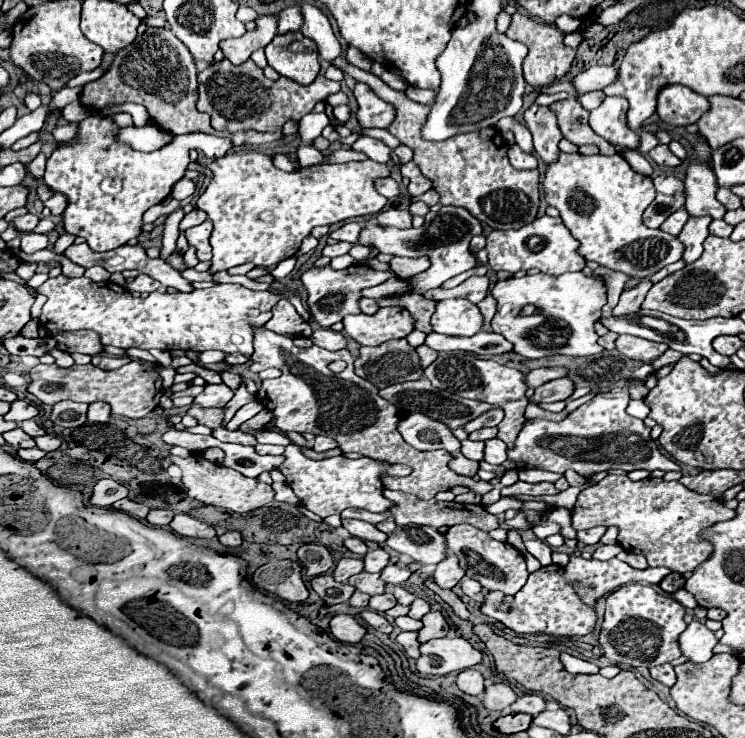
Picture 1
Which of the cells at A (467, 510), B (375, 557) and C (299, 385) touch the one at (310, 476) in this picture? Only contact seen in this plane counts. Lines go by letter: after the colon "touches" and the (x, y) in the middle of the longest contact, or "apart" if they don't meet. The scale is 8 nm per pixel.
A: touches (387, 499)
B: apart
C: touches (391, 464)

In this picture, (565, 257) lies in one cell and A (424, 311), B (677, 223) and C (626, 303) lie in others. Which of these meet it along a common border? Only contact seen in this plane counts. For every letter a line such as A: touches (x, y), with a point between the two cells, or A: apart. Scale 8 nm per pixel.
A: apart
B: apart
C: apart

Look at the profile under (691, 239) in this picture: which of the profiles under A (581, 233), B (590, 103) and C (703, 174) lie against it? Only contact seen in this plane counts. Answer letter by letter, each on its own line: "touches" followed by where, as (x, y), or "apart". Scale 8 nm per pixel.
A: touches (683, 244)
B: apart
C: touches (702, 215)

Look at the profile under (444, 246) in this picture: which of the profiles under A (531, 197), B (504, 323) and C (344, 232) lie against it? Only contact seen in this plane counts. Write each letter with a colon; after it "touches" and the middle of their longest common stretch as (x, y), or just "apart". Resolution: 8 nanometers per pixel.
A: touches (466, 209)
B: apart
C: touches (351, 241)

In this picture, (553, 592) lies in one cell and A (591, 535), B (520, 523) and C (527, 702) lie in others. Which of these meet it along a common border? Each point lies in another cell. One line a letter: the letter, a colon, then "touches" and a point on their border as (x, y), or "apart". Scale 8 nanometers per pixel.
A: apart
B: apart
C: apart

